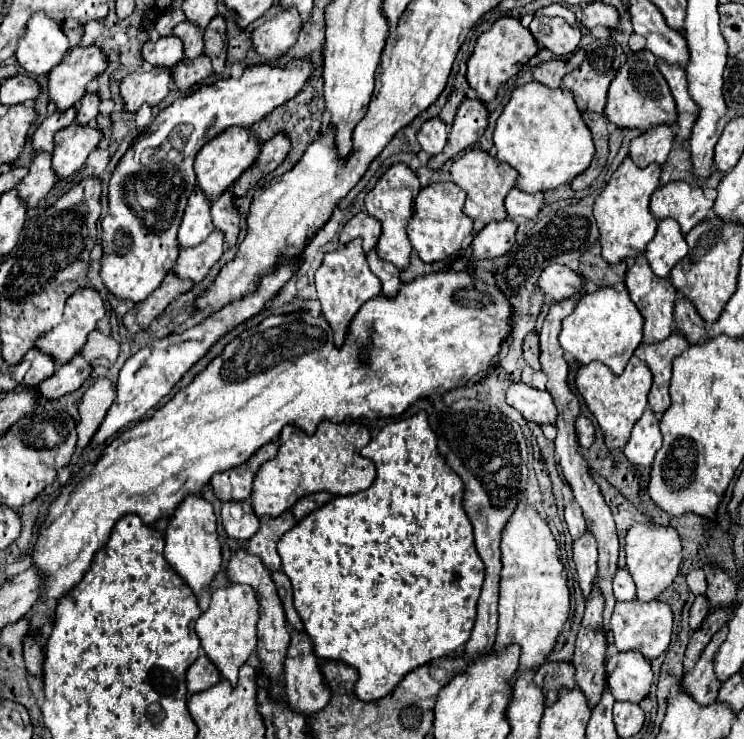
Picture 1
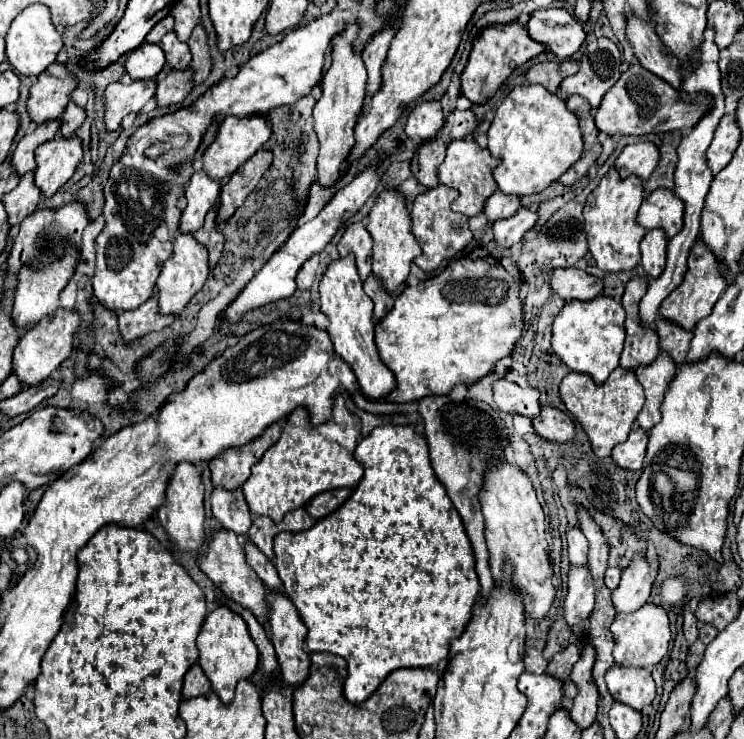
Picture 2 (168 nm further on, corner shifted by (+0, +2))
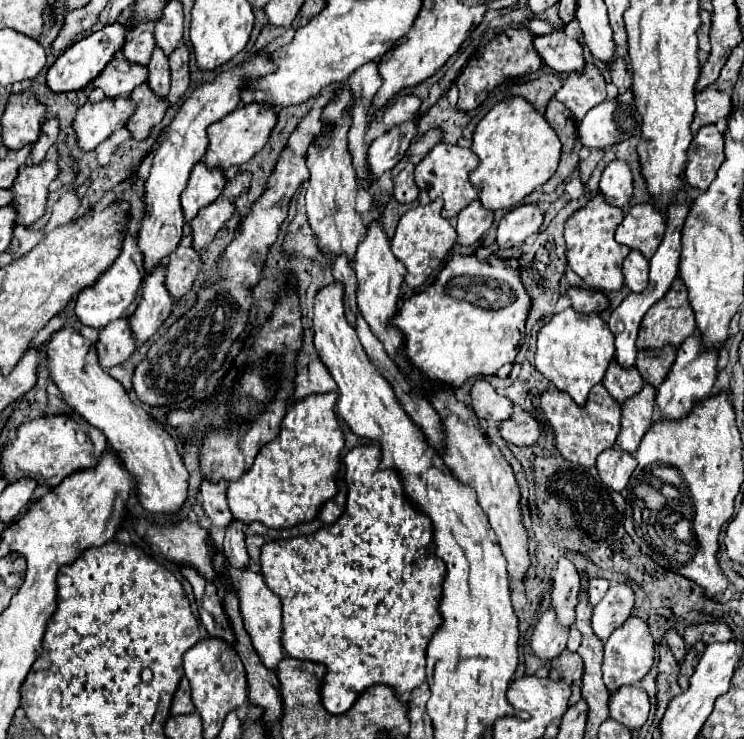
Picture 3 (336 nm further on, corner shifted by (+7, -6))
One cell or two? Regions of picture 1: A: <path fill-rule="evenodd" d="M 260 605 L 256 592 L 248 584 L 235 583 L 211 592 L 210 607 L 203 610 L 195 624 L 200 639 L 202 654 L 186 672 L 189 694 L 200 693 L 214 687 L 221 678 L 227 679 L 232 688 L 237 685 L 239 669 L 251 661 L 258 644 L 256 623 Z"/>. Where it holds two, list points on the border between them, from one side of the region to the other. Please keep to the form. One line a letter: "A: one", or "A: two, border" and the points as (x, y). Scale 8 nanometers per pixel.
A: two, border (202, 653), (215, 666), (221, 677)

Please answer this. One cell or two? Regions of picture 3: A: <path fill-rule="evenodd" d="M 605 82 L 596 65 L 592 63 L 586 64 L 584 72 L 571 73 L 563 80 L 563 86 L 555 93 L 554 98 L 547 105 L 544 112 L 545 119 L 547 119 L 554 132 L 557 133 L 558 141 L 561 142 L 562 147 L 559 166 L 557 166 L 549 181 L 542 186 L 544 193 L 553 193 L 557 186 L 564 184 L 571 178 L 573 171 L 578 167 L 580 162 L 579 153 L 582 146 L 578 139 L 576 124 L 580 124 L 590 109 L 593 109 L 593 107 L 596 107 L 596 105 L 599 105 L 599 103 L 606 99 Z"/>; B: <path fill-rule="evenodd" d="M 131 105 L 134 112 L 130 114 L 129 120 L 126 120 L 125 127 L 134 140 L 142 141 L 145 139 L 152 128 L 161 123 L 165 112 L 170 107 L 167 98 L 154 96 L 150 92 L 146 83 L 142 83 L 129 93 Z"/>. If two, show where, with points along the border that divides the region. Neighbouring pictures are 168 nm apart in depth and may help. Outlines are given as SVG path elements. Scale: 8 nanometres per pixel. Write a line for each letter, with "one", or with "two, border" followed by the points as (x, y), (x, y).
A: two, border (553, 98), (558, 100), (568, 110), (576, 123)
B: one

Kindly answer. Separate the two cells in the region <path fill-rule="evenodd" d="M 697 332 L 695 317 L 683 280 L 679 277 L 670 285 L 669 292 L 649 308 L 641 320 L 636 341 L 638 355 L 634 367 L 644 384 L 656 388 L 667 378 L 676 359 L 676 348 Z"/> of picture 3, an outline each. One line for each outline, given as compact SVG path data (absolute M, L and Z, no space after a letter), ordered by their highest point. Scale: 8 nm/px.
M679 277L670 285L669 292L649 308L641 320L636 341L638 351L661 349L663 346L679 348L687 338L697 332L695 317L683 280Z
M663 346L661 349L638 351L634 367L644 384L656 388L667 378L676 359L676 348Z

